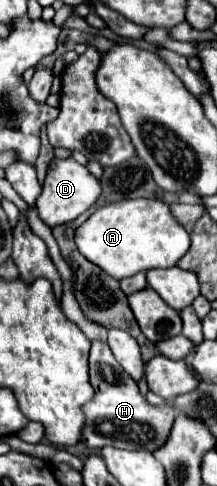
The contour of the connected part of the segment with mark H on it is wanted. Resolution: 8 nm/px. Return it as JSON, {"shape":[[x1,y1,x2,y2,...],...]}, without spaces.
{"shape":[[99,341,91,343,89,383,93,385,95,395,87,405,83,405,85,425,81,431,81,441,85,441,89,449,111,445,131,451,155,451,159,445,163,445,177,415,175,409,171,409,171,401,161,407,149,405,141,397,137,383,115,361,109,345]]}

